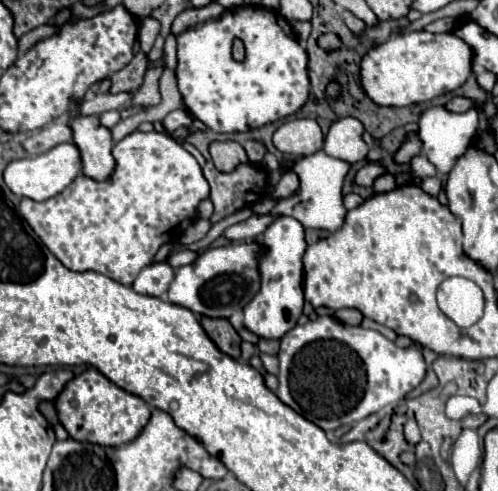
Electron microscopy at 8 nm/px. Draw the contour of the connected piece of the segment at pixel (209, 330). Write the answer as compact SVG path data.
M200 318L202 328L206 330L206 334L210 336L210 340L228 356L238 358L240 356L240 336L238 332L232 328L232 324L226 318Z

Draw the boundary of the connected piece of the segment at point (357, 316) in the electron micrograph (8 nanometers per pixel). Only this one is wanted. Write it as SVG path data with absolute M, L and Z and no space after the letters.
M342 308L342 310L336 310L334 316L344 322L344 324L352 324L352 326L358 326L362 322L362 312L356 310L356 308Z

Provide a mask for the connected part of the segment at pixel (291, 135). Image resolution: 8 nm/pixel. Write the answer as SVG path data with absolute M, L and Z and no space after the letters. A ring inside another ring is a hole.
M296 118L286 124L282 124L272 138L274 146L290 156L302 158L318 152L324 144L324 136L316 120L308 118Z

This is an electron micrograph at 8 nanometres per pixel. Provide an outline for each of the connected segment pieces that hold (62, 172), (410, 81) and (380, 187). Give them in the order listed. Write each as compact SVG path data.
M66 142L66 144L54 146L52 150L40 154L40 156L10 162L8 168L4 170L4 180L14 194L40 202L40 200L48 200L48 198L60 194L80 174L80 170L82 170L80 150L76 148L76 144Z
M406 32L376 46L364 56L362 82L366 94L380 106L412 106L460 88L472 74L472 48L456 34Z
M384 174L380 176L376 182L374 182L374 192L376 194L382 194L382 192L390 192L396 188L396 182L394 182L394 176L392 174Z

